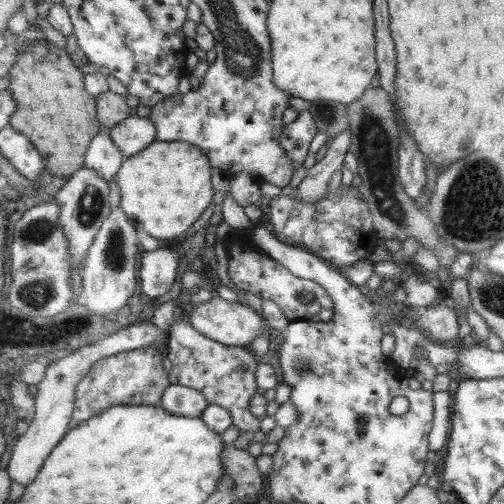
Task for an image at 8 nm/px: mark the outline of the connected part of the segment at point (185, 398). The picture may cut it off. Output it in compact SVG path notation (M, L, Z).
M172 385L166 390L162 406L171 414L186 418L202 418L209 402L193 387Z

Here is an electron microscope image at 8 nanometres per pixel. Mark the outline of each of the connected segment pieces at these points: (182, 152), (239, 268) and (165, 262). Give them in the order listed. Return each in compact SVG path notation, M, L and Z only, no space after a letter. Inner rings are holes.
M156 141L141 153L128 157L117 176L121 188L121 207L130 216L132 224L138 230L144 230L154 238L178 238L198 222L206 206L212 202L212 182L210 182L210 164L206 154L194 143L186 141Z
M234 233L223 242L228 256L228 276L239 289L244 289L264 300L273 300L280 307L289 321L309 320L315 318L322 308L333 308L333 300L317 282L299 279L285 266L278 264L269 256L262 255L262 251L243 234Z
M174 250L143 251L140 255L140 273L143 292L152 298L166 296L180 274L180 254Z

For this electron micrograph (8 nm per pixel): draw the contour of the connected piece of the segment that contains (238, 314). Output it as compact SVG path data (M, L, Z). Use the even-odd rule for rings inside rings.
M213 296L208 302L194 304L191 309L187 310L187 314L193 325L206 335L206 338L228 346L249 348L249 343L260 334L260 330L263 332L267 330L263 316L258 316L252 308L248 308L248 304L227 301L219 296Z

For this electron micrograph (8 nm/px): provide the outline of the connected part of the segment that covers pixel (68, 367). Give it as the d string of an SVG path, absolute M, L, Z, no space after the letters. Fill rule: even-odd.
M144 322L144 324L134 324L130 328L124 328L118 334L112 334L106 340L100 340L94 344L82 347L70 353L67 357L59 359L54 366L48 368L44 383L40 384L39 395L36 396L37 408L36 417L26 435L20 436L16 447L13 450L6 474L15 482L24 487L30 486L42 472L44 462L54 453L56 446L62 443L62 440L68 435L71 429L71 422L74 419L76 408L78 386L84 381L84 378L94 369L94 365L103 358L138 350L144 347L156 347L157 342L169 340L171 332L163 331L155 322Z

